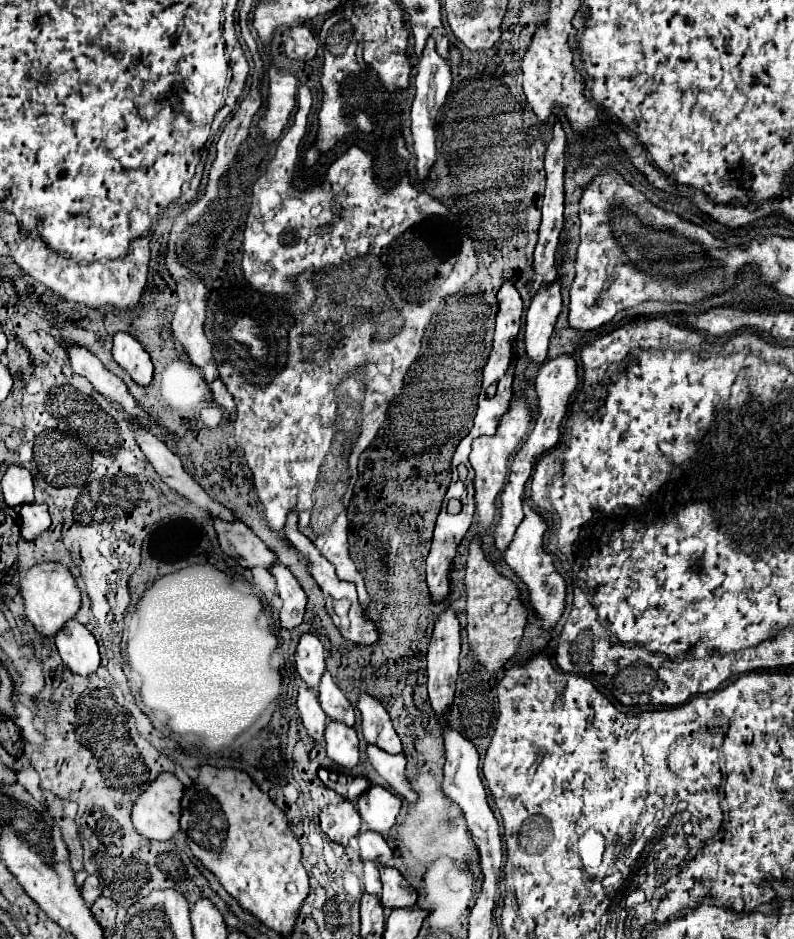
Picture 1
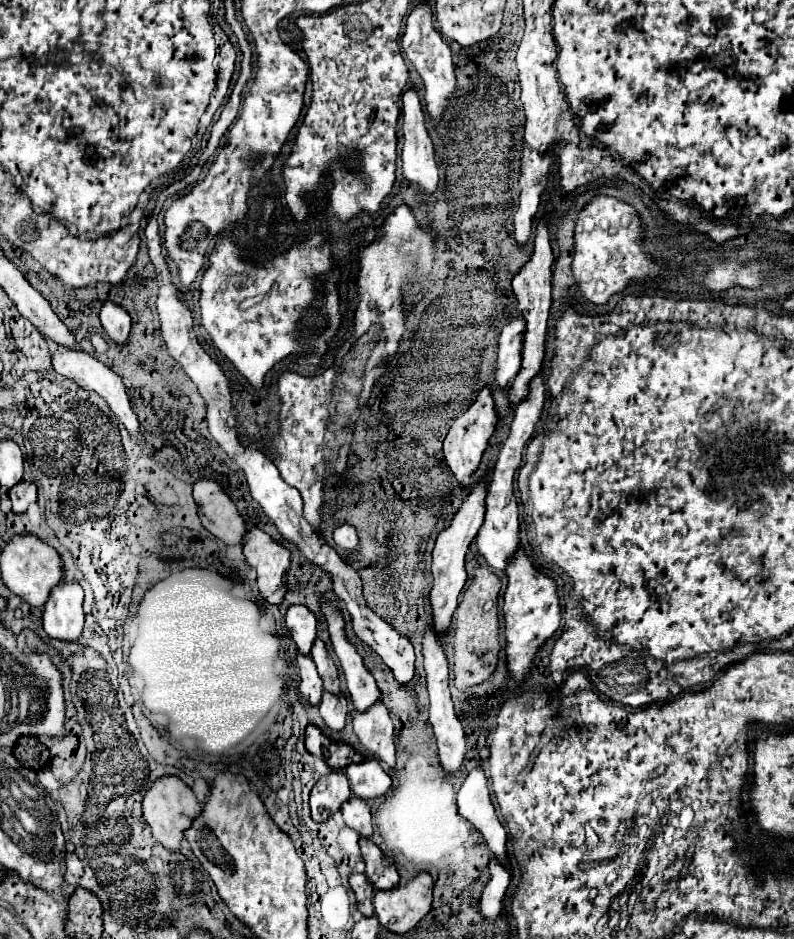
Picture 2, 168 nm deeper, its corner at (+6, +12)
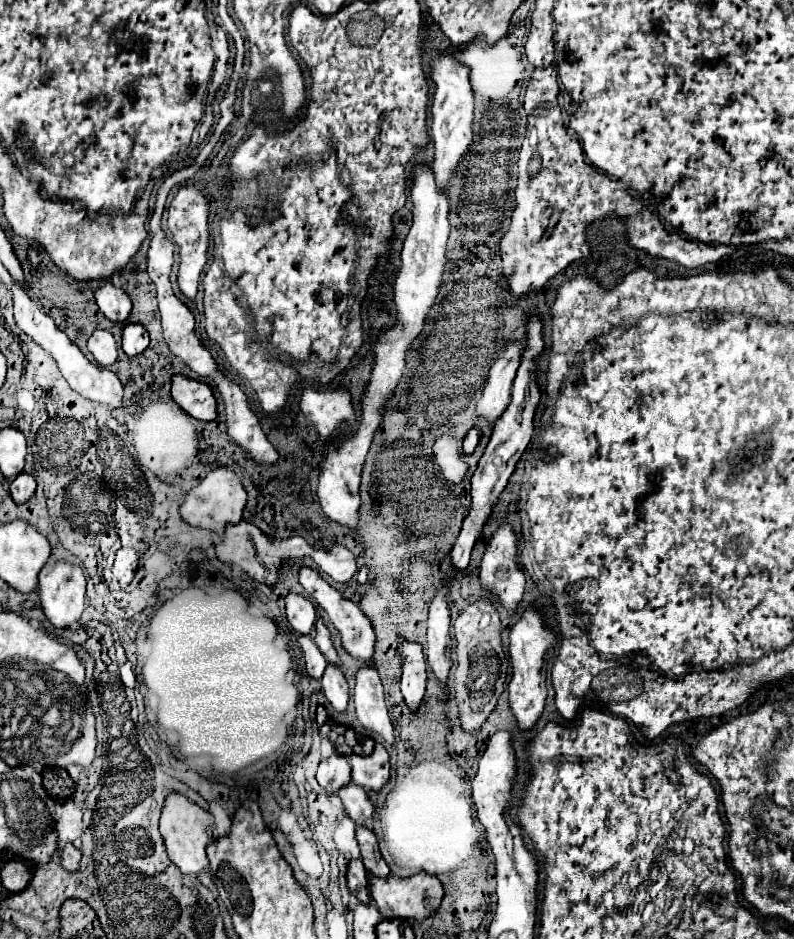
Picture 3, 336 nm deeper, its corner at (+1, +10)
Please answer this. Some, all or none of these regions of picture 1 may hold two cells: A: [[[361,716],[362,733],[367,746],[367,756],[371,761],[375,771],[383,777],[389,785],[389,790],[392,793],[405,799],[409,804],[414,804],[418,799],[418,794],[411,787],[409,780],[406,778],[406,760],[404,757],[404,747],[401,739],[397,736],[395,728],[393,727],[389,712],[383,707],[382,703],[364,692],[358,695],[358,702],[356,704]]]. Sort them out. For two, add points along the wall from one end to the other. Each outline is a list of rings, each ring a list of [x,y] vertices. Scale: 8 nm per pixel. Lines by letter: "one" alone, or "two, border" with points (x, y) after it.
A: two, border (368, 744), (373, 743), (390, 753), (403, 754)

